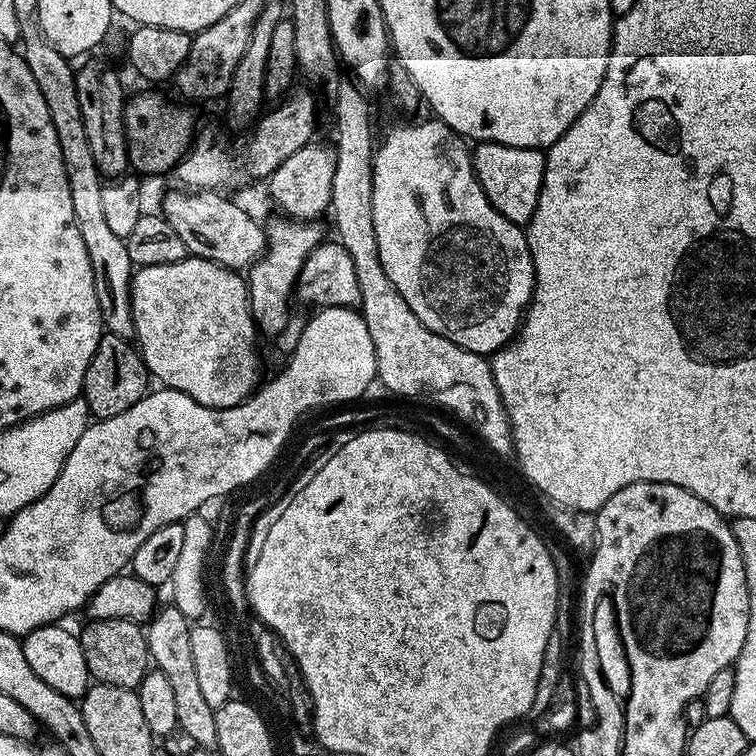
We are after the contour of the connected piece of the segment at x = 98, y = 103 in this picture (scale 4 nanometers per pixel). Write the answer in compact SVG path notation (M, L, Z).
M92 60L75 69L78 107L82 110L82 126L86 126L86 139L98 165L101 177L119 178L129 171L128 137L124 130L124 84L108 64Z

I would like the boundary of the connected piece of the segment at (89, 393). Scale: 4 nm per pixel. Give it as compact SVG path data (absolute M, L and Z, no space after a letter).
M105 334L98 342L98 350L94 350L94 358L90 358L82 399L87 404L89 413L96 420L114 418L114 414L122 414L122 410L130 410L134 402L138 402L146 395L150 388L148 380L150 381L150 373L137 345L123 336Z

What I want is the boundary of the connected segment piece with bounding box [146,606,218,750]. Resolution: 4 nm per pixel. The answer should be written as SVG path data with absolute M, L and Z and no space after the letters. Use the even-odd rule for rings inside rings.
M174 606L167 607L161 607L152 619L147 621L148 655L155 671L166 674L166 679L174 690L174 706L178 713L176 727L186 730L186 734L190 734L190 738L194 738L199 747L212 750L216 748L218 742L218 722L216 709L206 703L196 676L194 657L190 650L190 634L193 625L188 617L182 614L182 610Z

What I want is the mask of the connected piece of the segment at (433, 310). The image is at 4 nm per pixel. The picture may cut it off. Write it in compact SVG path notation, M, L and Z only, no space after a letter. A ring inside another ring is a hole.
M427 118L421 124L396 124L384 136L384 141L375 145L372 154L372 186L374 188L374 238L378 240L378 258L398 294L406 298L406 306L418 314L418 318L427 328L434 330L434 334L442 334L442 338L450 338L458 346L466 350L476 352L482 357L488 358L503 348L514 333L519 329L521 320L528 304L532 301L534 290L534 262L530 258L528 249L528 237L525 229L519 224L510 222L486 198L482 186L476 181L476 175L472 169L472 154L465 137L457 134L450 126L435 118Z

